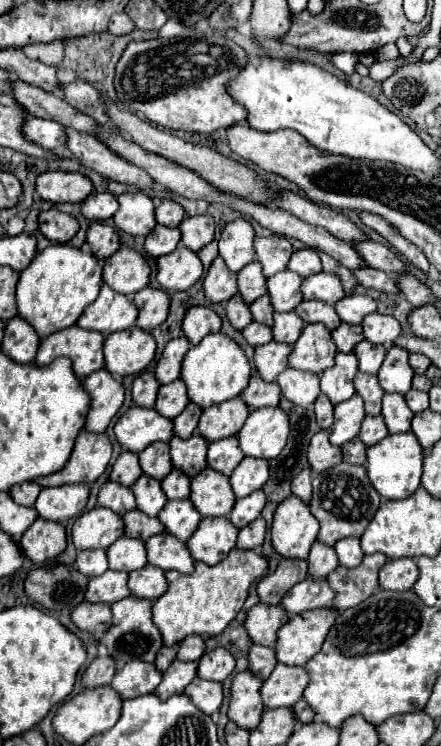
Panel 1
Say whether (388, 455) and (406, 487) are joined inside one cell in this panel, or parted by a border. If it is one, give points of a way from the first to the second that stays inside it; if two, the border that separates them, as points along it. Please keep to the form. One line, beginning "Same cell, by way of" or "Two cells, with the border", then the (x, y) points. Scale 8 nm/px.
Same cell, by way of (403, 479)

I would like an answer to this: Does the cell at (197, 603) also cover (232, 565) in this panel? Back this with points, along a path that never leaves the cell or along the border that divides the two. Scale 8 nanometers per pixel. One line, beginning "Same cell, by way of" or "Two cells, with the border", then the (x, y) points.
Same cell, by way of (211, 585)

